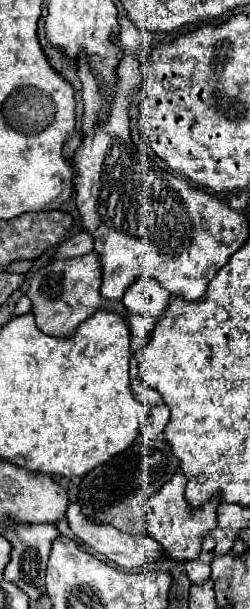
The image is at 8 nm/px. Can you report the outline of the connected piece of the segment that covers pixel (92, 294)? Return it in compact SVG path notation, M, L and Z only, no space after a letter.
M94 252L70 260L58 260L34 272L26 296L32 300L30 312L36 318L36 326L48 336L70 338L76 332L78 324L90 318L98 310L110 310L126 318L128 310L120 300L118 302L106 300L100 294L100 282L102 282L102 270L98 266L98 254Z

